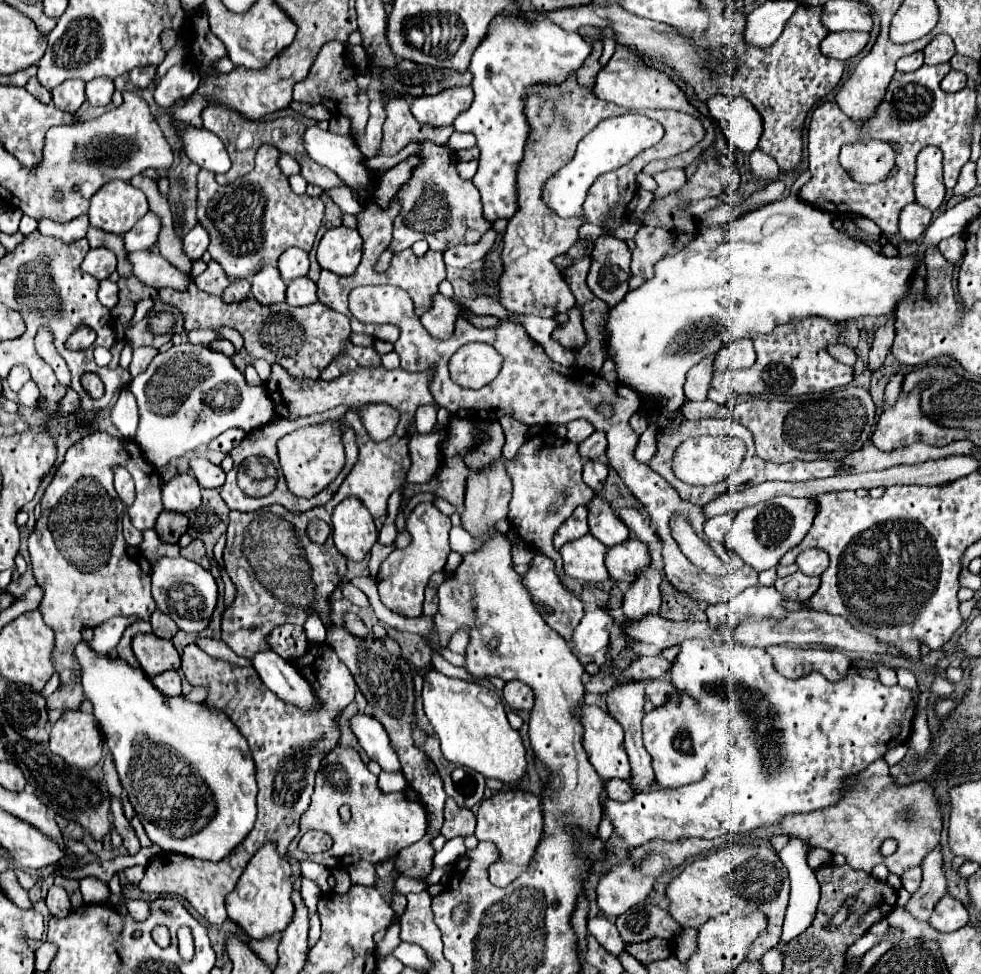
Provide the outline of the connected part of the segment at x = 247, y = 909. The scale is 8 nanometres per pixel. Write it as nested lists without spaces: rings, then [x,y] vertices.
[[[266,842],[248,862],[234,892],[228,894],[226,898],[228,916],[234,922],[238,922],[250,938],[264,938],[274,932],[282,932],[290,924],[294,914],[294,904],[290,900],[292,894],[290,876],[292,876],[292,868],[288,858],[278,854],[274,842]]]

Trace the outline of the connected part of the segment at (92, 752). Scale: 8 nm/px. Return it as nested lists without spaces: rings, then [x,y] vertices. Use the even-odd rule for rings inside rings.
[[[64,712],[50,730],[50,750],[70,766],[92,768],[102,758],[102,734],[92,714]]]

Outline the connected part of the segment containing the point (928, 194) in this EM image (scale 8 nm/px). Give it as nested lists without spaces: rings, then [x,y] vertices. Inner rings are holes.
[[[928,146],[918,154],[916,164],[916,202],[934,212],[940,208],[946,196],[942,182],[942,154],[938,148]]]

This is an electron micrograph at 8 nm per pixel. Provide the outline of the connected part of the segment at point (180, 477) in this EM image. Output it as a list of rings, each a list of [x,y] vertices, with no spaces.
[[[176,474],[164,488],[164,510],[188,514],[200,506],[200,484],[192,474]]]

